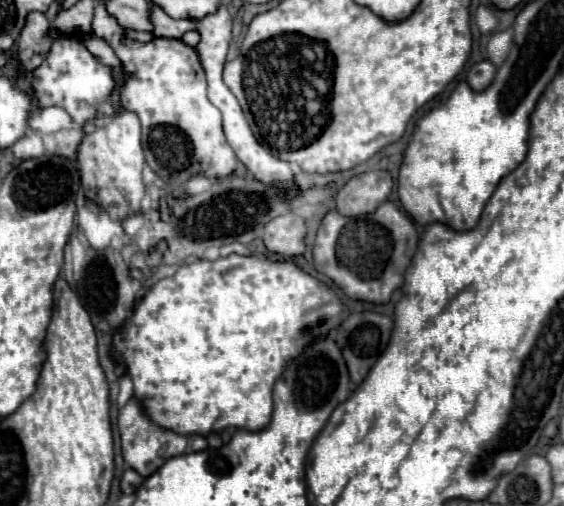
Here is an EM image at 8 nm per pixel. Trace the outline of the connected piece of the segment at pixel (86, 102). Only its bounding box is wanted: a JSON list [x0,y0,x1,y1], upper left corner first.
[32,40,114,124]

